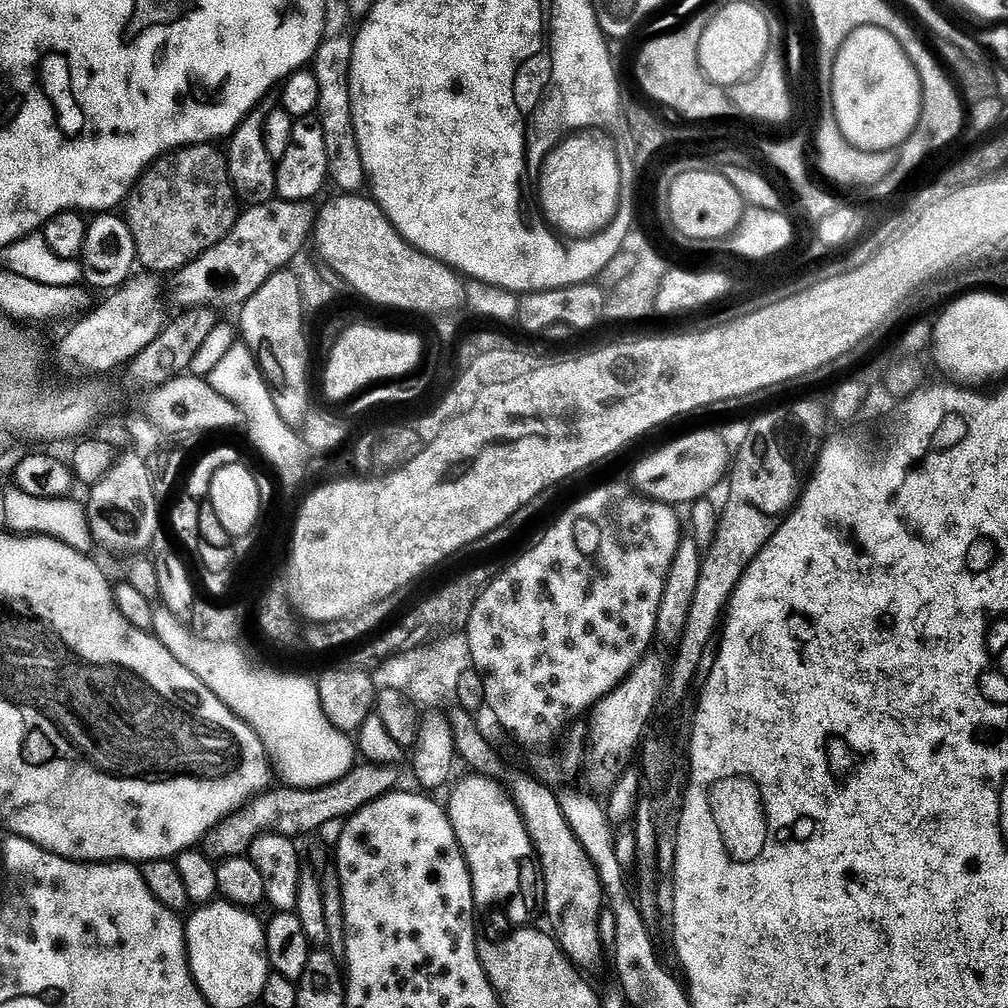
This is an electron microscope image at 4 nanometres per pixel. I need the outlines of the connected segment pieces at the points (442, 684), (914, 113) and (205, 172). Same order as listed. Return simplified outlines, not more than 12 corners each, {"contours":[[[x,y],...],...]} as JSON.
{"contours":[[[467,635],[393,658],[387,687],[444,706],[470,671]],[[886,30],[836,55],[838,126],[867,152],[899,149],[924,90]],[[161,156],[128,193],[136,259],[175,274],[236,225],[228,158]]]}

